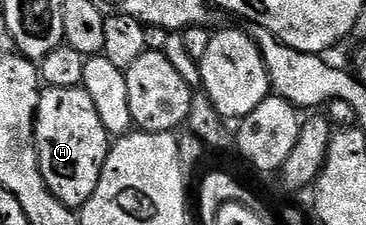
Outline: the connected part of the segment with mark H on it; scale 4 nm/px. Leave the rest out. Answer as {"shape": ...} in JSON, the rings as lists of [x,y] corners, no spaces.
{"shape":[[[81,86],[43,87],[38,97],[34,138],[38,141],[38,161],[48,190],[69,208],[81,209],[90,201],[100,182],[102,167],[112,143],[104,122],[100,122],[100,114],[96,114],[96,102],[92,102],[86,89]]]}

